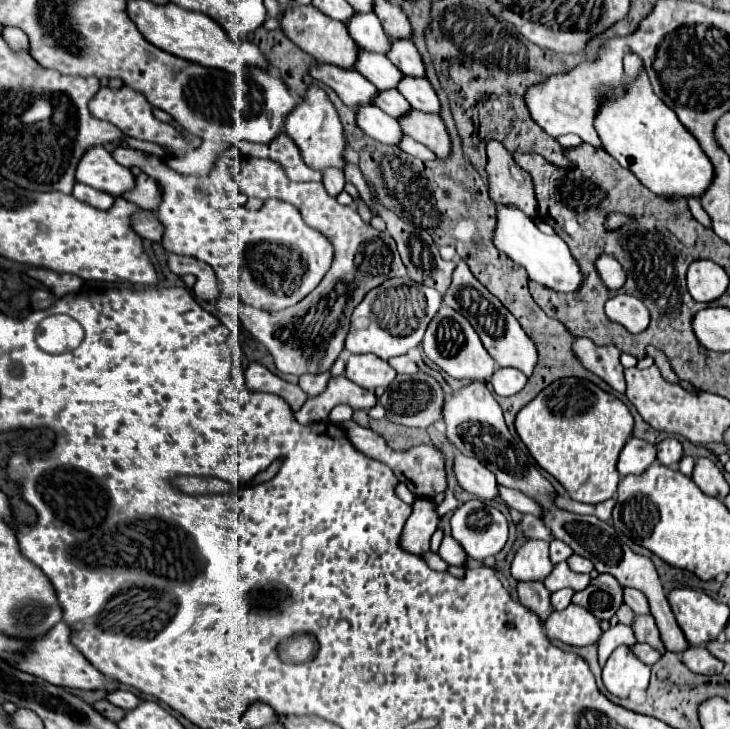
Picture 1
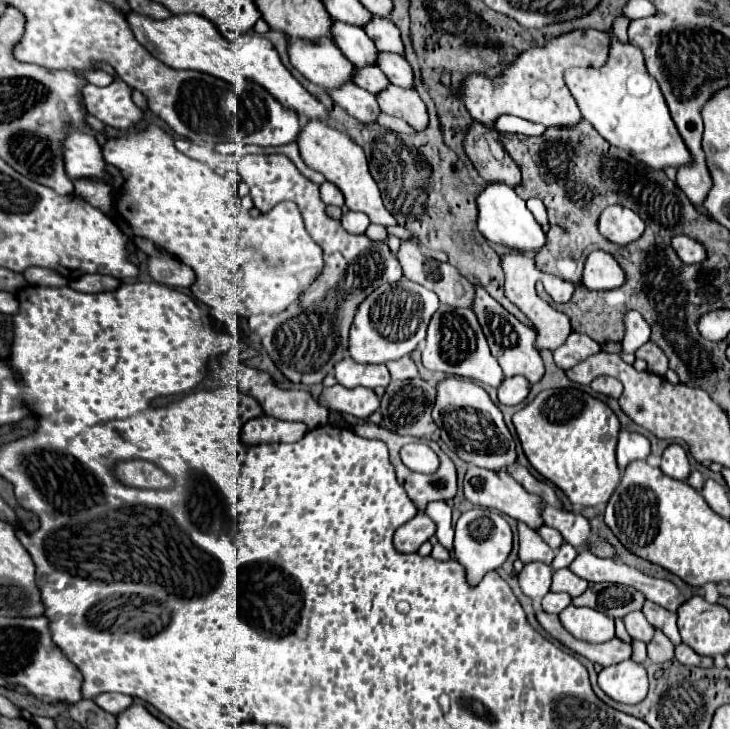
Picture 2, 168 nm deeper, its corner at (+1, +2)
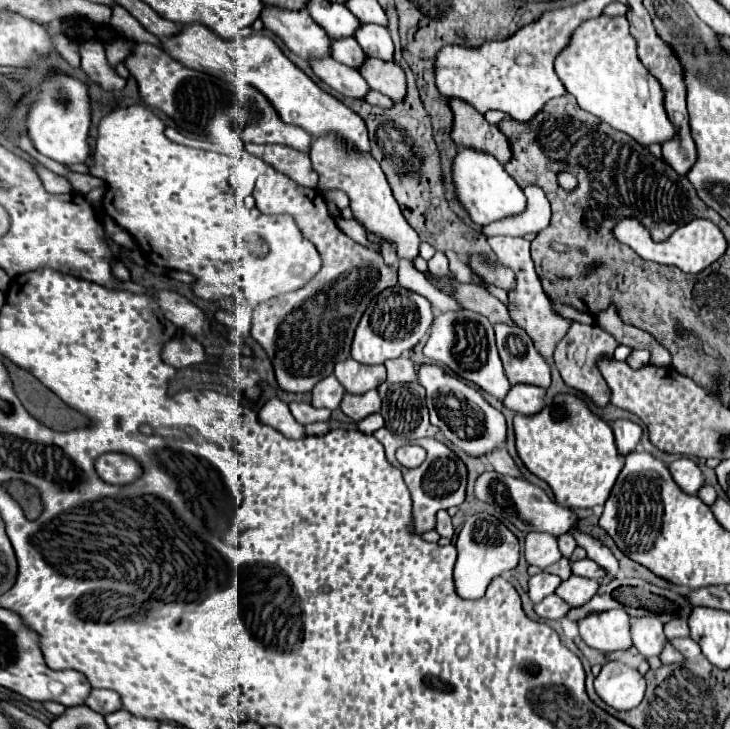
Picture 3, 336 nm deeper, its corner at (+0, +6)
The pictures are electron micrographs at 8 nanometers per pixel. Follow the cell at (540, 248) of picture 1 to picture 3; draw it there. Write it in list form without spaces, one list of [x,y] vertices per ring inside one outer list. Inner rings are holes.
[[[461,148],[453,160],[453,180],[455,180],[457,200],[469,212],[471,220],[479,226],[487,226],[491,222],[517,216],[527,206],[523,190],[491,154],[483,154],[471,148]]]

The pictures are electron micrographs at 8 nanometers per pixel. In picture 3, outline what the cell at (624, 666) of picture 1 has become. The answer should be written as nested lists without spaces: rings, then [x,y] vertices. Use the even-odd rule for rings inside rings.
[[[625,662],[603,664],[599,676],[595,678],[597,694],[603,702],[617,710],[635,708],[643,700],[645,686],[645,676]]]

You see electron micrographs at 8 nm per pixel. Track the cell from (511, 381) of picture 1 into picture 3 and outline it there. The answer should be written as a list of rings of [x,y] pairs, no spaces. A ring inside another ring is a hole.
[[[515,384],[511,386],[509,394],[505,396],[503,404],[509,408],[509,410],[515,410],[519,414],[537,414],[545,402],[545,390],[543,388],[537,388],[537,386],[525,386],[525,384]]]

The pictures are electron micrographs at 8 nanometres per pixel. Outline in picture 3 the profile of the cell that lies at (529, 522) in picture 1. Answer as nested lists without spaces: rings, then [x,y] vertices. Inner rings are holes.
[[[561,534],[561,538],[557,538],[557,542],[559,542],[559,550],[561,550],[561,554],[565,556],[565,558],[569,558],[571,556],[571,552],[575,550],[575,538],[571,536],[571,534]]]

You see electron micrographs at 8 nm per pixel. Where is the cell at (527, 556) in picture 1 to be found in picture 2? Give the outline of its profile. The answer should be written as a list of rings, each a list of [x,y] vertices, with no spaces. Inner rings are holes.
[[[540,562],[526,564],[518,576],[522,592],[532,600],[542,600],[548,594],[550,580],[552,580],[552,568]]]

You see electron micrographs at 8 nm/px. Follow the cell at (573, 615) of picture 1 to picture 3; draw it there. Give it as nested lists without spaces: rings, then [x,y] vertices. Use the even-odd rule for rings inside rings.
[[[607,610],[601,614],[587,614],[577,622],[579,634],[589,648],[601,652],[613,650],[629,650],[631,634],[629,634],[629,616],[625,610]]]

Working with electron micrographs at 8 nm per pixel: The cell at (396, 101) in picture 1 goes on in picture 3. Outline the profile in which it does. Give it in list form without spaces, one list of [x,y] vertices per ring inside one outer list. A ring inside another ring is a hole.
[[[345,38],[345,40],[335,40],[333,42],[333,58],[345,66],[351,66],[355,70],[359,70],[365,62],[365,52],[361,50],[361,46],[357,46],[357,42],[353,38]]]

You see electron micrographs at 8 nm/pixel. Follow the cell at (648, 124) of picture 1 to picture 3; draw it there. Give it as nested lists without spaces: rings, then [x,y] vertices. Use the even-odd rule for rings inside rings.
[[[599,16],[581,24],[573,34],[571,44],[557,56],[555,72],[567,92],[577,98],[577,104],[601,118],[619,132],[629,134],[641,146],[665,144],[675,138],[675,126],[665,114],[665,92],[649,70],[637,58],[637,42],[629,32],[629,22],[623,16]]]

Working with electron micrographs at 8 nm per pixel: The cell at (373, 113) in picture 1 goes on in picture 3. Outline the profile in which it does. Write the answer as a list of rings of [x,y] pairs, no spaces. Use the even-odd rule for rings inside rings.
[[[323,58],[323,60],[313,60],[311,62],[313,72],[333,90],[337,90],[343,96],[349,98],[365,98],[369,92],[369,86],[361,74],[349,66],[339,64],[333,58]]]

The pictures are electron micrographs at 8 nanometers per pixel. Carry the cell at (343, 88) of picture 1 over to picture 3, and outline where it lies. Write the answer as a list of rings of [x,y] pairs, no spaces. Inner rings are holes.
[[[265,6],[261,12],[261,20],[267,30],[277,34],[283,44],[295,52],[303,60],[327,58],[331,56],[331,40],[309,18],[307,10],[281,10],[273,6]]]

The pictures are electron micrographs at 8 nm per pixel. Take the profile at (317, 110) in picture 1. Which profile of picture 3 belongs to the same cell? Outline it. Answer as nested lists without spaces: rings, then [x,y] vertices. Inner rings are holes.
[[[327,134],[321,138],[313,138],[309,156],[315,172],[319,174],[319,190],[327,188],[343,190],[351,200],[351,210],[355,214],[353,218],[359,220],[367,228],[367,232],[373,232],[379,238],[393,242],[397,246],[399,258],[413,260],[417,256],[421,240],[417,232],[405,222],[379,162],[369,152],[359,152],[357,148],[349,146],[349,142],[345,142],[339,134]]]

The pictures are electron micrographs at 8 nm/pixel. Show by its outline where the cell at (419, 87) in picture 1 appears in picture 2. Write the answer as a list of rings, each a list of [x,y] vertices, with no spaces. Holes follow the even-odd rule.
[[[378,52],[376,66],[388,76],[388,80],[396,86],[412,86],[412,68],[400,54]]]

